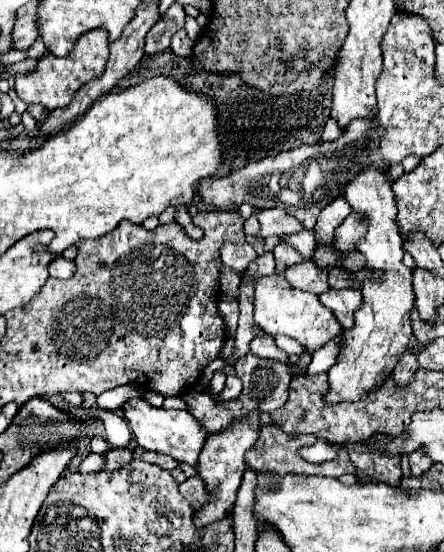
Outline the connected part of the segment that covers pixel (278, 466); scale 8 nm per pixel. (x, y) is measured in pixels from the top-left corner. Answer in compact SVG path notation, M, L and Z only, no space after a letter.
M265 425L259 433L259 439L255 441L255 445L245 453L245 461L247 465L253 469L253 471L275 471L279 475L285 475L285 473L297 473L297 475L323 475L323 477L341 477L343 473L353 473L355 467L353 463L349 461L349 455L345 453L345 449L341 449L339 457L333 459L333 461L327 461L323 465L313 465L305 459L301 459L299 455L299 449L303 445L309 445L309 443L315 443L315 437L313 435L287 435L283 433L281 429L277 429L277 425Z

